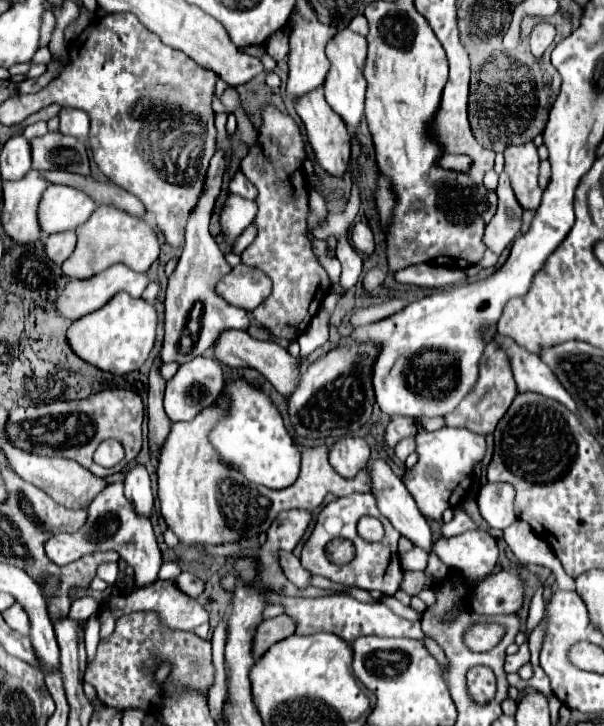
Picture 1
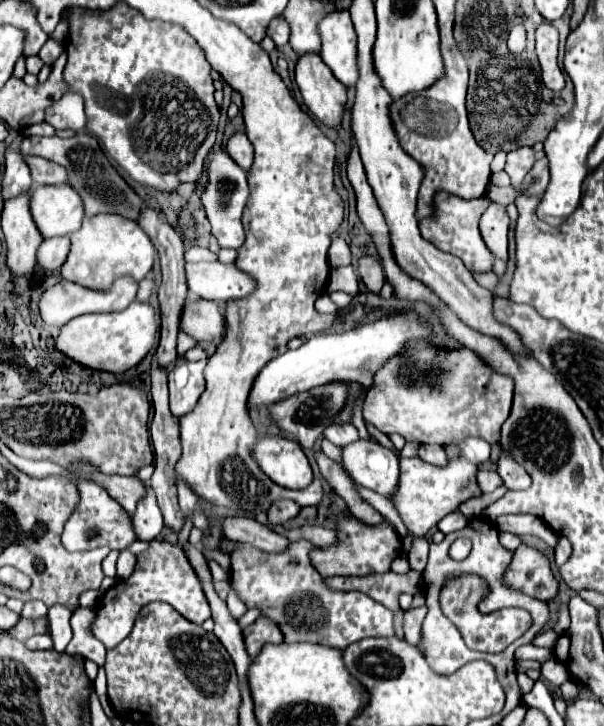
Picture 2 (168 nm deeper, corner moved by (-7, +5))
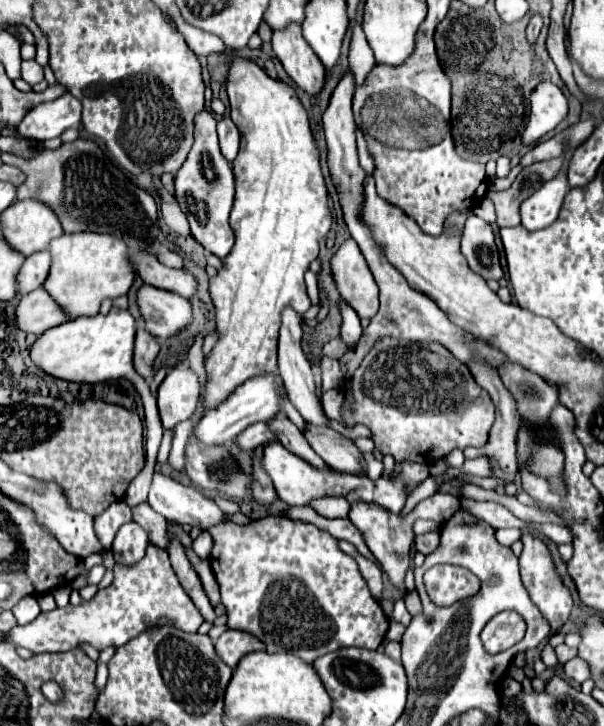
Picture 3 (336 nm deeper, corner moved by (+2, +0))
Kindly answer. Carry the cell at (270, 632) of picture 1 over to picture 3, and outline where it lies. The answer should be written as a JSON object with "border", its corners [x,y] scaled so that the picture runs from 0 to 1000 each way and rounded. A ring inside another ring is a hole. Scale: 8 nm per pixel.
{"border":[[[374,868],[358,882],[354,890],[358,890],[358,898],[364,901],[364,909],[374,912],[381,920],[391,920],[401,904],[424,895],[437,895],[437,887],[424,876],[397,868]]]}

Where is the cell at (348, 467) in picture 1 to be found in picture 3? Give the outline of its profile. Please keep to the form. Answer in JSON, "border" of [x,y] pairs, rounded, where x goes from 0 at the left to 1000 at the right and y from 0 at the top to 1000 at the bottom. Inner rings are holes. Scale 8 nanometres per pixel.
{"border":[[[470,424],[464,468],[460,468],[460,504],[464,504],[467,526],[477,537],[477,545],[483,551],[483,556],[493,562],[493,567],[500,570],[503,579],[510,579],[517,584],[540,584],[536,567],[530,562],[530,548],[520,537],[523,529],[520,529],[520,518],[517,518],[517,504],[503,490],[497,468],[500,468],[500,438],[497,438],[497,433],[490,433],[490,427]]]}

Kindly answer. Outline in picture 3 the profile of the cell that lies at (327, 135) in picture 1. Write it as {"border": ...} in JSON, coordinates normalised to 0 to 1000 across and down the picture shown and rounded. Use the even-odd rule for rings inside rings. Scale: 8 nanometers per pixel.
{"border":[[[477,36],[477,41],[457,41],[450,47],[450,69],[467,85],[477,105],[503,127],[523,132],[533,124],[540,94],[520,74],[513,61],[503,55],[493,36]]]}

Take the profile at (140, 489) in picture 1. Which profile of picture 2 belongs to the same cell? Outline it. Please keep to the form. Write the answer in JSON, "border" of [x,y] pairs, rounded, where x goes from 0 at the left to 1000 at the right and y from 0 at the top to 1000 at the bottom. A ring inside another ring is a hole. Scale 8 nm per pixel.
{"border":[[[240,671],[240,674],[243,674],[243,679],[227,693],[227,704],[220,709],[220,726],[224,726],[227,742],[250,745],[267,734],[273,720],[270,720],[267,701],[260,696],[260,685],[257,685],[253,674],[250,671]]]}

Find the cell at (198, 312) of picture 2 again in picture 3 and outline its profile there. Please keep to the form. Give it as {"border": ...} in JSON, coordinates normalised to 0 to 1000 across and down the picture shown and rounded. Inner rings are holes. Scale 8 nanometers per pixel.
{"border":[[[238,391],[225,402],[225,416],[242,455],[262,466],[278,466],[318,444],[315,416],[298,405]]]}

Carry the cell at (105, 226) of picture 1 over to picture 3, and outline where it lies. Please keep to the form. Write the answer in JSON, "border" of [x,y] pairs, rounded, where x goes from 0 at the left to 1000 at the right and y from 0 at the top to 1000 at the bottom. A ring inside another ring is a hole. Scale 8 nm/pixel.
{"border":[[[103,322],[83,333],[79,344],[86,350],[86,366],[73,388],[73,399],[113,433],[116,441],[162,433],[169,413],[205,408],[222,388],[222,372],[212,358],[209,336],[182,322]]]}

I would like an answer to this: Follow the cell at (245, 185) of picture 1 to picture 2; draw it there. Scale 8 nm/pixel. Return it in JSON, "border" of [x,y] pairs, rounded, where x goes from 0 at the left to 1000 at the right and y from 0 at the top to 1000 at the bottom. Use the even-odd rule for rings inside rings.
{"border":[[[389,183],[379,197],[376,197],[376,211],[379,216],[396,227],[402,230],[402,236],[412,236],[416,227],[419,227],[419,202],[409,191],[409,186],[402,183]]]}

